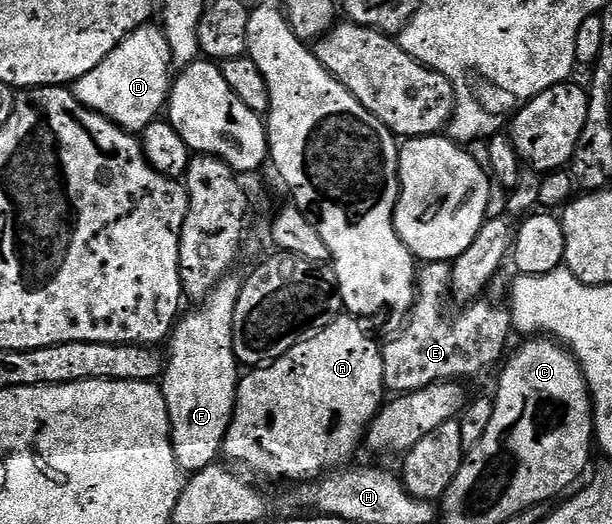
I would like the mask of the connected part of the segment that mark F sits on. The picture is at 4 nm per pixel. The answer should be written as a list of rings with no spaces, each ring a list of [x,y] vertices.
[[[229,274],[212,290],[210,296],[198,305],[196,312],[191,312],[176,323],[170,337],[171,356],[166,357],[161,377],[161,387],[165,406],[171,423],[171,441],[173,454],[184,473],[194,474],[205,470],[205,466],[216,463],[220,459],[225,434],[231,425],[235,413],[235,399],[241,379],[241,365],[235,359],[233,350],[233,314],[237,306],[237,298],[243,289],[243,280]]]

